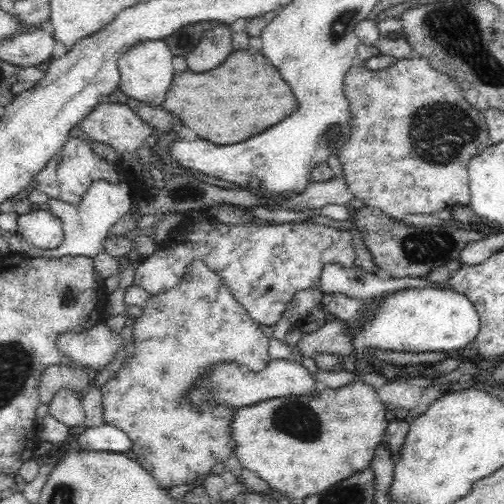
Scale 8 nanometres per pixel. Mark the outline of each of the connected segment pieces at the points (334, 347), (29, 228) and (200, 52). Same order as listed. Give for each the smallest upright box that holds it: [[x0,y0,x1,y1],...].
[[297,320,352,358],[16,210,64,248],[184,23,235,72]]

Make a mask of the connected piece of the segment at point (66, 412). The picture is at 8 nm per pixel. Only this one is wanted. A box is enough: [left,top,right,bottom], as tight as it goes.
[49,389,85,429]

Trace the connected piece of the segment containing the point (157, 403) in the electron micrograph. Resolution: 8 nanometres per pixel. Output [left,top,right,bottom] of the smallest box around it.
[101,259,271,488]

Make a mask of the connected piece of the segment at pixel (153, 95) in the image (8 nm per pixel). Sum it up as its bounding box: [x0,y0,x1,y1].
[118,40,175,107]

